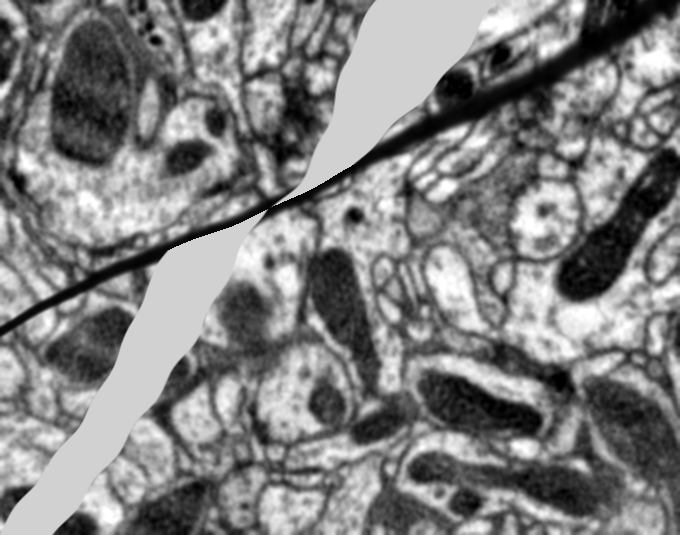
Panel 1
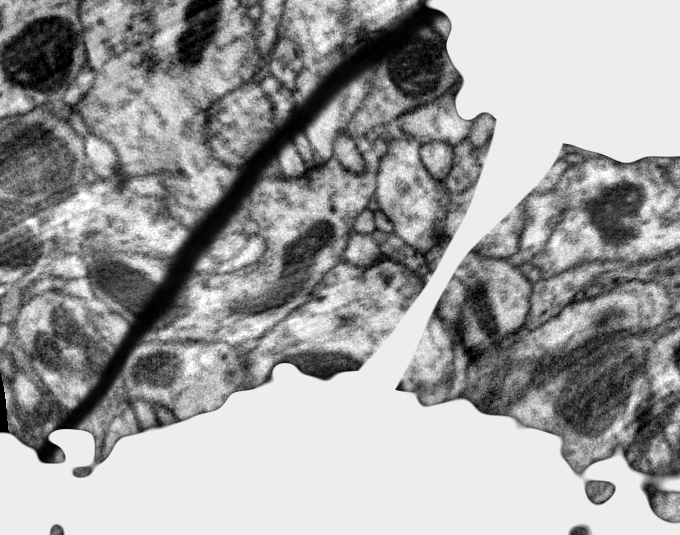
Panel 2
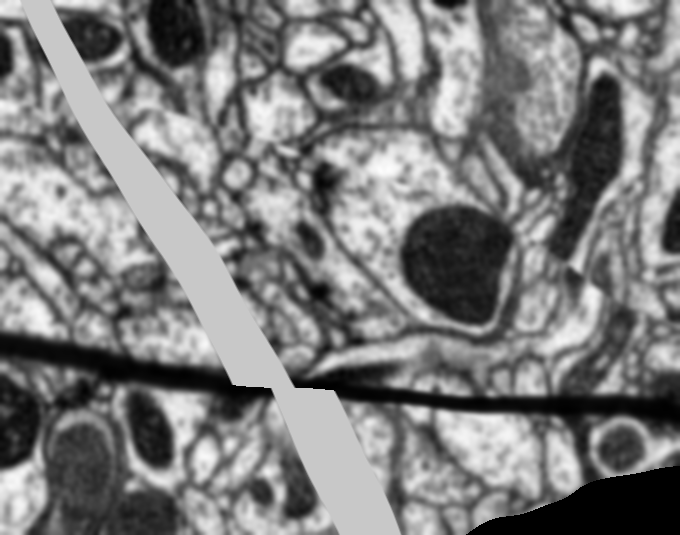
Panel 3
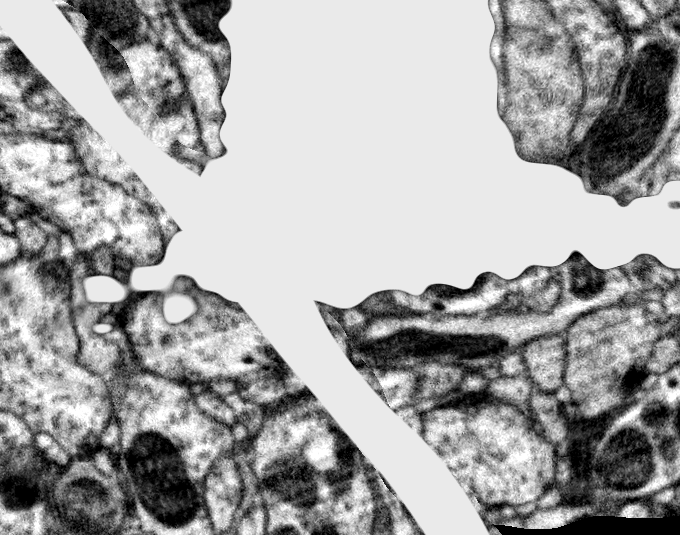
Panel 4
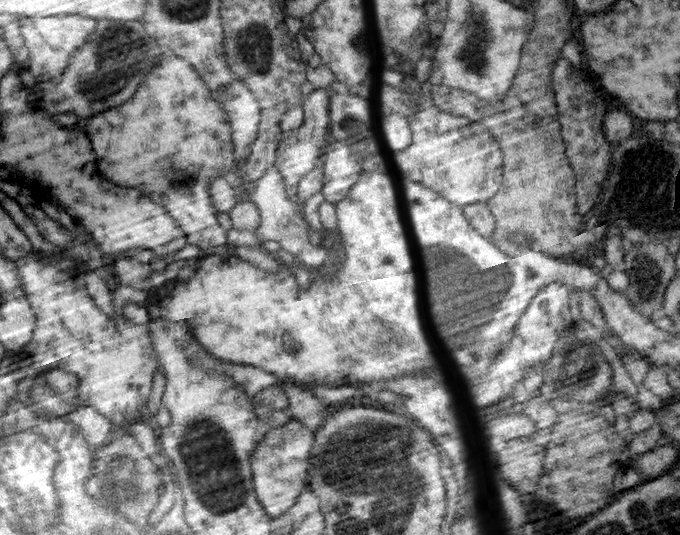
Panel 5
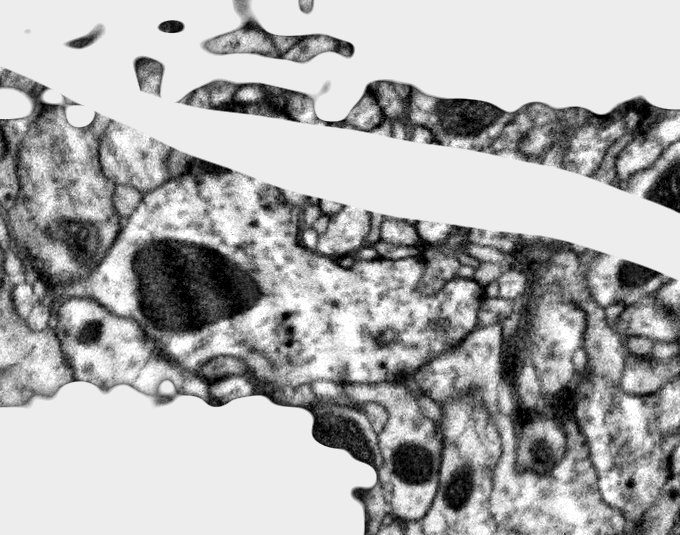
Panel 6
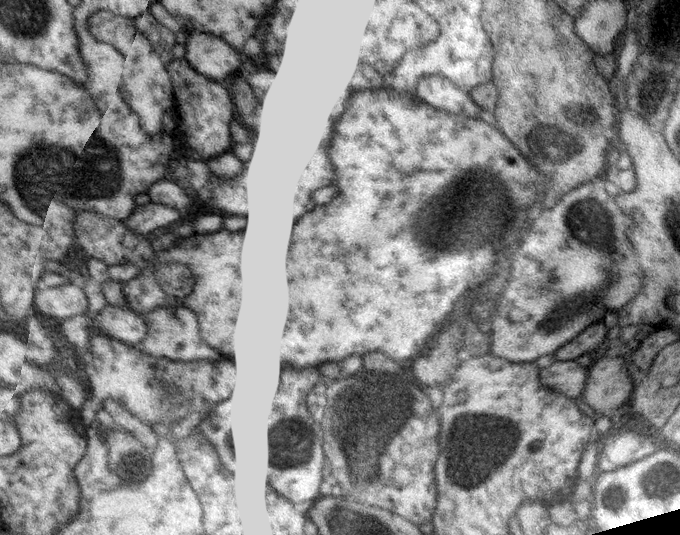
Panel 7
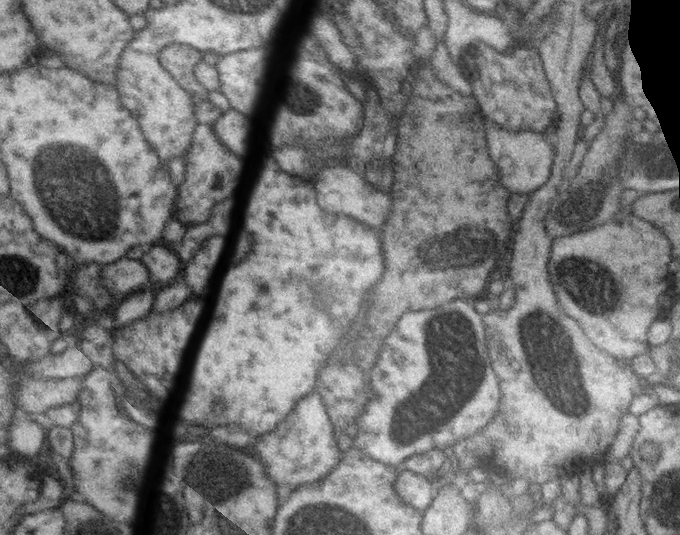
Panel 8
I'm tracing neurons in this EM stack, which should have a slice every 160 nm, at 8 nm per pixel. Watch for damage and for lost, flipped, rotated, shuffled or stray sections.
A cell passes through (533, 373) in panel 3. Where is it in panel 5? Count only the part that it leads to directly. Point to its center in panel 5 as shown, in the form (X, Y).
(521, 460)

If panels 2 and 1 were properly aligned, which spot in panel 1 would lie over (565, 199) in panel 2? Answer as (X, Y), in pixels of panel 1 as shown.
(267, 14)

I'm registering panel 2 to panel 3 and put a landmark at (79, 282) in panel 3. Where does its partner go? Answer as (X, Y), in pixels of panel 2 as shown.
(264, 88)

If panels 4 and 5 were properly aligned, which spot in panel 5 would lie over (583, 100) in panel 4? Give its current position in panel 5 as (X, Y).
(570, 194)

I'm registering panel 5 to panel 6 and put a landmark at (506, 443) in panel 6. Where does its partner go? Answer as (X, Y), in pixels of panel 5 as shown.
(163, 449)

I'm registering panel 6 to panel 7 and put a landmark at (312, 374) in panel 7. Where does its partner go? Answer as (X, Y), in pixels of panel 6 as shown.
(373, 394)

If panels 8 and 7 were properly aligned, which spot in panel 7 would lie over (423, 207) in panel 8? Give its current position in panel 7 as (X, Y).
(525, 105)

